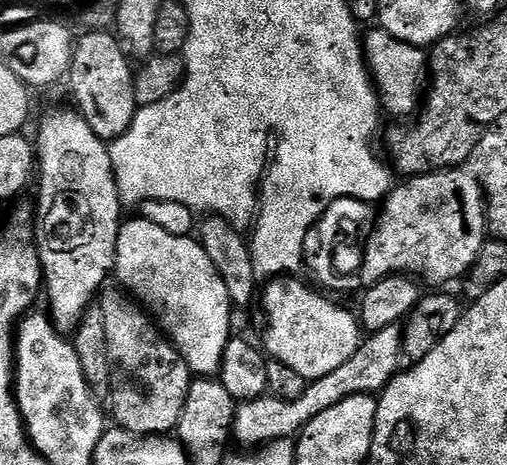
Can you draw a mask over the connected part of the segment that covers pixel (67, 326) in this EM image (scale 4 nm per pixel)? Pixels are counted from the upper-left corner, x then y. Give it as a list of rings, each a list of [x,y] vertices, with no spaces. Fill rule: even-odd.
[[[53,109],[41,121],[41,126],[37,129],[37,137],[35,136],[35,152],[37,154],[37,169],[39,170],[39,181],[41,177],[41,186],[37,189],[37,225],[35,224],[35,244],[37,253],[41,257],[41,271],[43,274],[43,289],[47,294],[49,292],[49,309],[48,316],[51,318],[53,326],[57,328],[63,335],[69,335],[76,330],[81,316],[88,311],[89,306],[94,304],[95,298],[102,292],[104,283],[108,277],[114,272],[117,263],[117,240],[119,239],[119,231],[123,224],[123,216],[121,217],[121,208],[123,202],[121,192],[117,186],[115,179],[115,171],[111,163],[111,155],[109,154],[109,145],[99,139],[99,135],[95,135],[95,131],[91,131],[91,127],[87,123],[87,119],[83,119],[80,113],[69,109]]]

